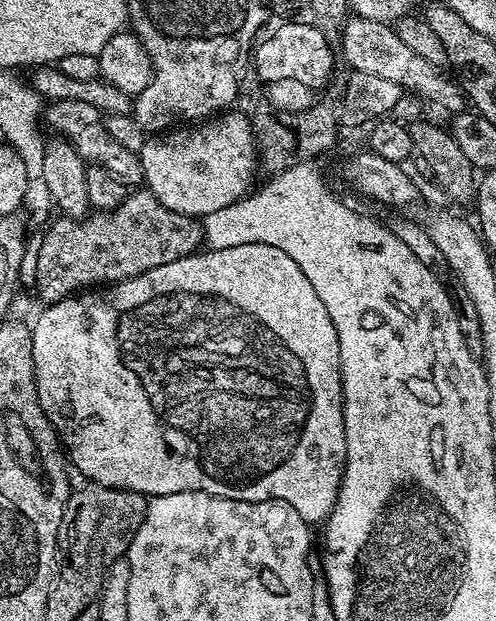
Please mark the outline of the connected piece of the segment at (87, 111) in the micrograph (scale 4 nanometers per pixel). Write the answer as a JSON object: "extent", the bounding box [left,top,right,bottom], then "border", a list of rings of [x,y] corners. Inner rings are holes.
{"extent":[43,101,145,189],"border":[[[87,101],[50,102],[44,108],[43,123],[46,128],[49,126],[54,131],[54,136],[71,144],[86,164],[107,169],[119,182],[125,184],[126,188],[137,189],[144,184],[145,178],[140,154],[127,149],[125,145],[119,145],[119,141],[115,141],[115,137],[111,137],[111,133],[105,127],[103,112],[95,109],[95,105],[87,105]]]}

